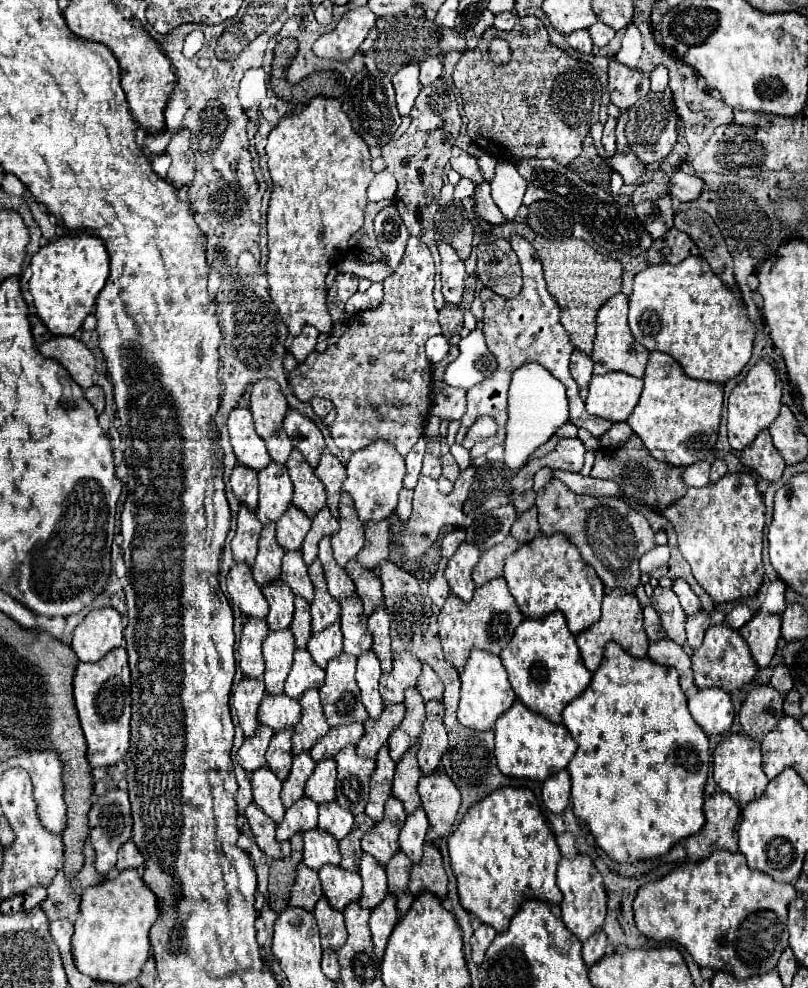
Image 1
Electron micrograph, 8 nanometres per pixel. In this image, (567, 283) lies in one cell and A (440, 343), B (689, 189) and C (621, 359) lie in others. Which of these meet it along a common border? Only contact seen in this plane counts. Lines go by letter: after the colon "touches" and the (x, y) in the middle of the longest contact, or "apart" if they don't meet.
A: apart
B: apart
C: touches (595, 322)

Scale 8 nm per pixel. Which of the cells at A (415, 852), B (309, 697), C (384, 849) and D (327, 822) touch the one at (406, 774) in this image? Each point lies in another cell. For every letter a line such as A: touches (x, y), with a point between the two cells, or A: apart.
A: touches (414, 811)
B: apart
C: touches (401, 804)
D: apart

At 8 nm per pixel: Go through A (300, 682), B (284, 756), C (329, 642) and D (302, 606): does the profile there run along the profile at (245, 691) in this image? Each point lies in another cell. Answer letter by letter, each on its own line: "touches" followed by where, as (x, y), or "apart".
A: apart
B: apart
C: apart
D: apart

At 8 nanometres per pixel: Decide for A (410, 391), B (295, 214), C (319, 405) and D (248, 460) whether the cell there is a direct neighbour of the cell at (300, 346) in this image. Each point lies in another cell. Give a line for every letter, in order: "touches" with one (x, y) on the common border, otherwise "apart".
A: touches (306, 357)
B: touches (304, 327)
C: apart
D: apart

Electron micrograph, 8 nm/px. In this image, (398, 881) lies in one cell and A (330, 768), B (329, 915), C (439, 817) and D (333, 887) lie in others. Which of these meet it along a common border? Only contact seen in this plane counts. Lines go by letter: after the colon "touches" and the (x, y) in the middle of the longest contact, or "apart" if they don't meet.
A: apart
B: apart
C: apart
D: apart

